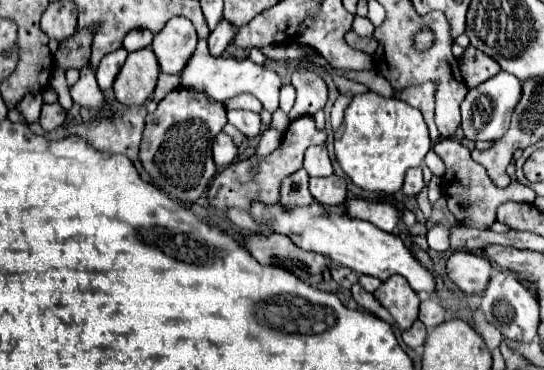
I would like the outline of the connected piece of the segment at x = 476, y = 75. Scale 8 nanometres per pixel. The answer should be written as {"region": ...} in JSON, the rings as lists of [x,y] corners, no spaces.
{"region":[[[468,46],[464,50],[464,56],[460,58],[460,70],[462,70],[464,82],[468,88],[474,88],[474,86],[490,80],[492,76],[496,76],[500,72],[498,62],[494,62],[490,56],[486,56],[484,52],[480,52],[474,46]]]}

